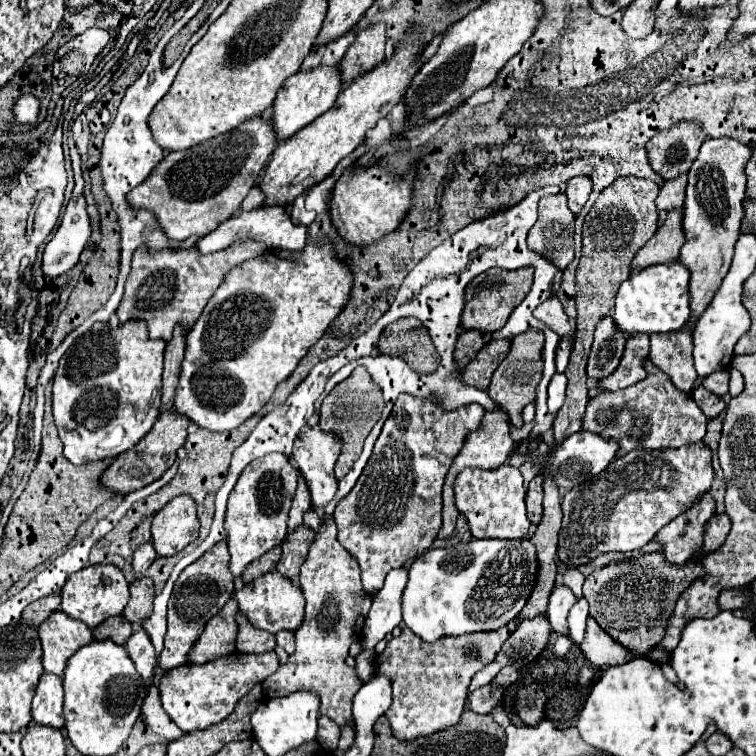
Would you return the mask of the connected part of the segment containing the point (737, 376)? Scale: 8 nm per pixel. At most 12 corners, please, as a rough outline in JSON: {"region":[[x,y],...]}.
{"region":[[737,369],[731,373],[731,397],[743,391],[743,375]]}

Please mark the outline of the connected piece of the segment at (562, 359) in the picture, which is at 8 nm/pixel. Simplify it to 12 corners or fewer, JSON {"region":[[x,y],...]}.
{"region":[[573,337],[561,339],[557,347],[557,371],[565,371]]}

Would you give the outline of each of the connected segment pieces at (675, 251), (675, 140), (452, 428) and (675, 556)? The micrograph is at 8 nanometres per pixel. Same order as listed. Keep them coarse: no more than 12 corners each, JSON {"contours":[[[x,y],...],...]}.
{"contours":[[[683,209],[669,211],[633,259],[633,271],[675,261],[685,243]],[[679,121],[647,143],[653,171],[687,173],[707,135]],[[399,395],[333,513],[375,595],[441,529],[485,409]],[[701,503],[659,531],[669,563],[699,555],[701,535],[715,503]]]}

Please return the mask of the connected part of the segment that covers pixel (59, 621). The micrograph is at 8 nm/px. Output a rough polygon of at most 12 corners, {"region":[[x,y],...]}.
{"region":[[55,611],[39,625],[45,671],[63,675],[93,641],[83,621]]}

